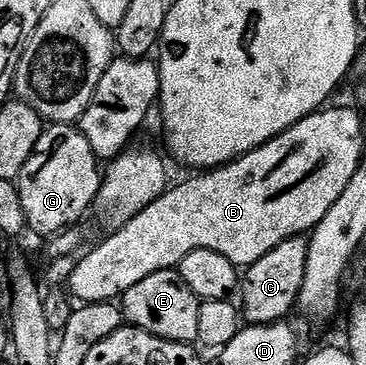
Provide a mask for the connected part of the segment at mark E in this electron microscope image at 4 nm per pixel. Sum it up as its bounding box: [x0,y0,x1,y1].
[120,270,201,346]

